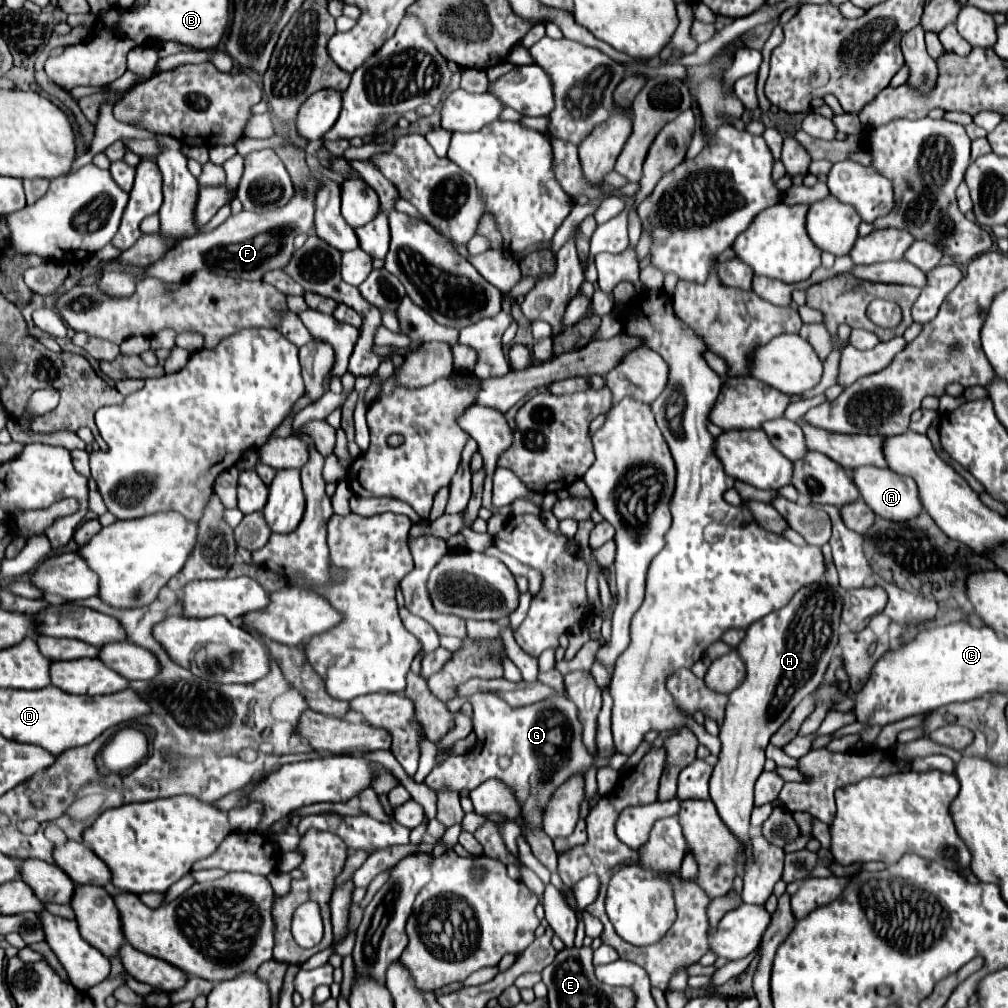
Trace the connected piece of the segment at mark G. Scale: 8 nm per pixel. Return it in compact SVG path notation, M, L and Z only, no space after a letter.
M558 670L540 672L538 680L552 686L556 696L538 704L512 708L492 692L474 694L470 702L474 706L474 732L478 736L476 746L464 756L452 756L444 764L436 764L424 780L426 786L434 792L462 792L474 790L476 784L490 778L502 780L512 790L520 806L518 820L522 820L528 828L542 830L544 808L558 786L576 774L586 774L594 766L596 758L586 744L582 744L582 722L574 702L564 696L562 674Z

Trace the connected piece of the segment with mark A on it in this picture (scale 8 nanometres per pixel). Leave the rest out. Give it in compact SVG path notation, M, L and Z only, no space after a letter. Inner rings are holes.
M862 466L854 472L852 476L854 484L860 490L860 496L864 498L864 502L876 512L876 516L886 518L886 520L894 520L894 522L904 522L904 520L912 520L914 516L918 516L918 512L922 512L922 500L918 496L918 486L912 478L906 478L902 474L892 472L890 468L874 468L874 466Z

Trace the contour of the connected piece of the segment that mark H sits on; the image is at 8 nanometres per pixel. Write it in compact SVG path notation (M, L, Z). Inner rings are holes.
M824 580L802 586L792 596L792 600L774 614L774 620L776 620L774 624L770 624L770 614L764 616L762 620L754 622L746 630L746 638L738 646L738 652L746 664L746 680L734 692L728 694L724 722L720 724L722 750L718 754L718 762L716 762L716 766L712 770L712 778L710 778L710 800L718 808L722 822L740 840L750 840L748 826L750 826L750 812L754 808L754 782L758 780L760 772L764 770L764 760L766 760L764 750L770 742L770 736L786 722L786 718L802 702L802 698L818 688L818 684L822 682L822 676L834 656L834 650L838 646L842 596L836 592L838 590L832 588Z

